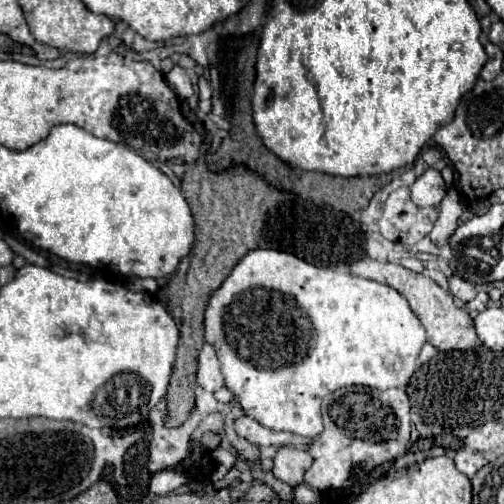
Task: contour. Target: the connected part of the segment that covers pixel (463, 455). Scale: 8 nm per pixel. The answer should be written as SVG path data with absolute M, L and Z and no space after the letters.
M458 450L454 462L456 462L456 468L458 468L462 474L466 474L468 478L472 478L488 460L486 460L482 454L478 454L478 452Z

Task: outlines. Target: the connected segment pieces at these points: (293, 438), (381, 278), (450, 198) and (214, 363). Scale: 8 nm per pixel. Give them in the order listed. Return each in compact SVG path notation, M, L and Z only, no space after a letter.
M240 416L234 420L234 430L238 436L246 438L248 442L256 444L256 446L286 446L286 444L292 444L292 446L308 446L310 444L310 438L304 438L304 436L296 436L296 434L290 434L290 432L274 432L274 430L268 430L264 426L260 426L256 420L248 418L248 416Z
M362 258L362 260L354 262L350 266L350 272L354 276L362 276L362 278L370 278L370 280L380 282L380 284L388 284L394 290L398 290L402 296L406 296L410 308L422 320L426 334L428 334L428 342L434 348L438 348L442 352L450 352L450 350L472 350L476 346L480 346L480 340L478 340L476 330L474 330L474 320L470 318L470 314L464 308L458 308L454 304L454 296L450 292L442 290L436 282L432 282L424 274L416 274L412 270L406 270L400 264L378 262L372 258Z
M454 188L448 190L448 194L446 194L446 198L440 202L438 210L440 210L440 216L438 216L434 228L432 228L432 232L430 232L428 236L430 236L430 240L432 240L434 246L444 246L444 244L448 242L448 238L452 236L452 232L456 230L458 218L460 218L460 214L462 214L460 198L458 198L458 194L456 194Z
M204 344L202 352L200 352L196 378L198 378L198 384L208 392L216 392L224 386L224 378L220 374L220 362L210 344Z

